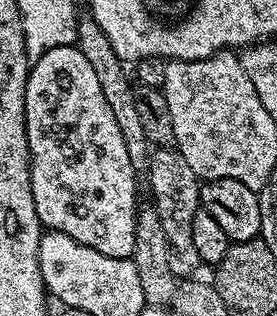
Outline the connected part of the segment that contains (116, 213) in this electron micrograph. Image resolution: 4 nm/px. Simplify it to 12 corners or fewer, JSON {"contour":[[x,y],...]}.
{"contour":[[76,45],[29,66],[46,230],[132,258],[137,179]]}

